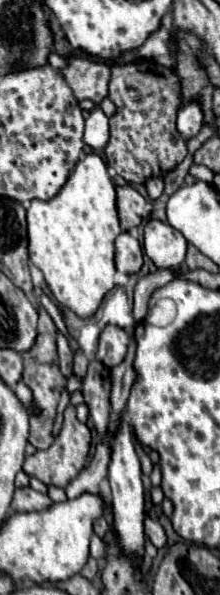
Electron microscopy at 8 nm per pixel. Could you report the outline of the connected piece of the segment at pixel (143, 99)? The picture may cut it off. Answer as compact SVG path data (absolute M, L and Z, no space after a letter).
M149 61L149 71L141 71L137 63L111 67L109 99L115 103L117 113L109 119L111 139L105 147L105 155L109 167L125 181L145 183L151 177L165 177L183 161L187 147L175 129L179 93L179 77L163 65Z

